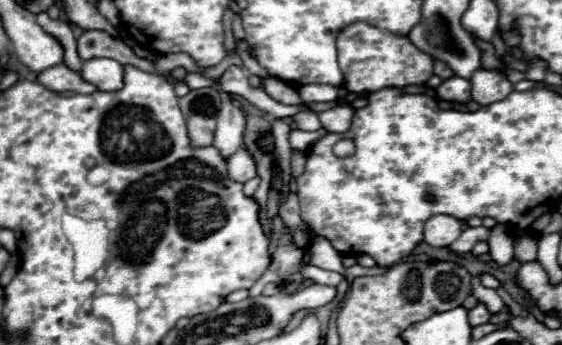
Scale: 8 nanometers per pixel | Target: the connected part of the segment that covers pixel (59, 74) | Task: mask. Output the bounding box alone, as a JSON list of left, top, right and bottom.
[37,65,97,93]

